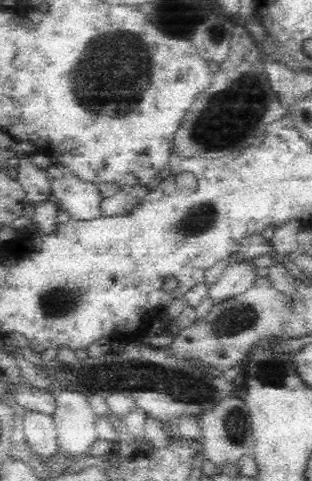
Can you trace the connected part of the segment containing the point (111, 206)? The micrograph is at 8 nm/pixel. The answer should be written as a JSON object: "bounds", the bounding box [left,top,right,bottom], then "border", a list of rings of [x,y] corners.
{"bounds":[102,183,152,215],"border":[[[136,183],[121,185],[114,195],[102,198],[103,215],[127,214],[143,200],[143,197],[152,189],[152,184]]]}

